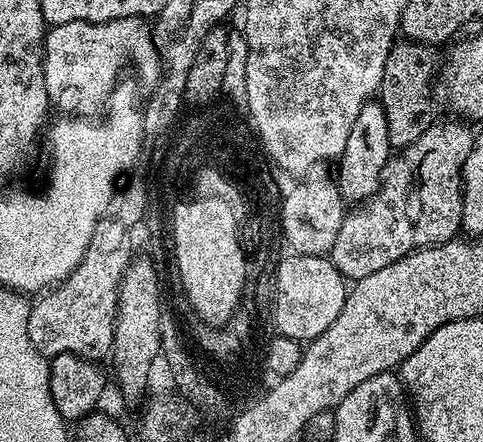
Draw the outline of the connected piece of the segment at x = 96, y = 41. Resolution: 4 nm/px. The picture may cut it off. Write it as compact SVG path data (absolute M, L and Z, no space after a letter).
M131 16L111 20L105 24L94 22L66 22L65 24L51 25L44 34L44 81L46 94L53 105L56 104L64 114L75 114L85 118L99 113L105 107L109 94L118 83L120 71L127 64L136 67L135 79L141 85L152 86L159 81L162 75L160 55L152 41L152 24L143 16Z

